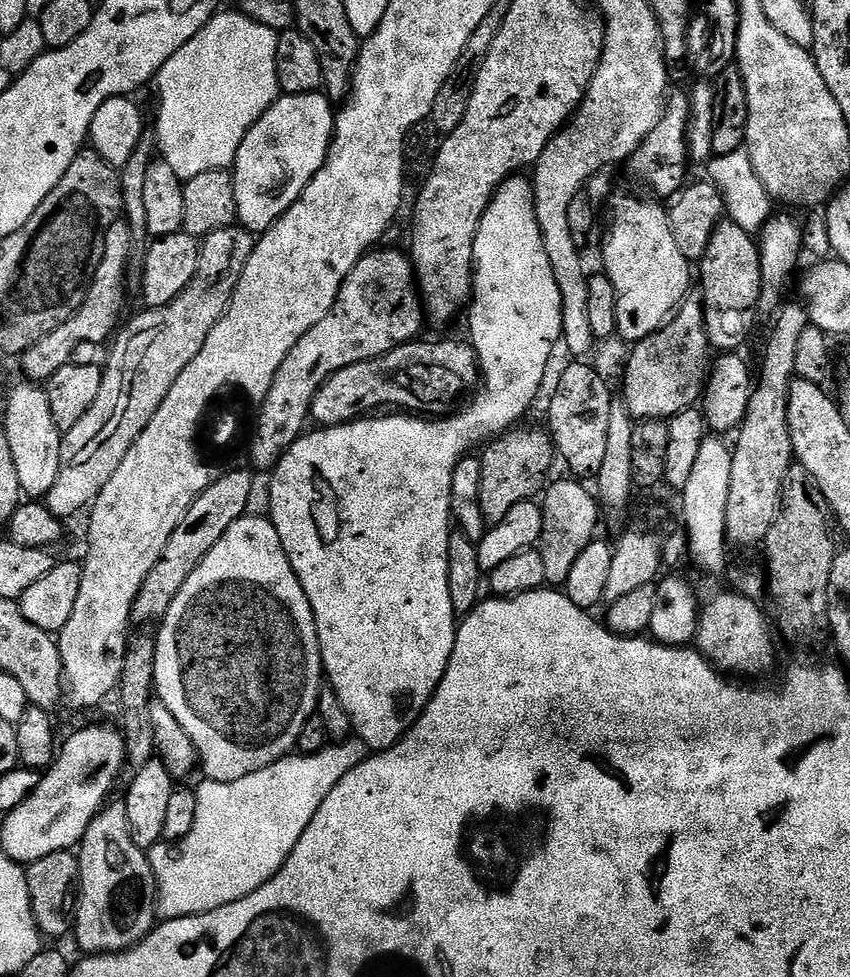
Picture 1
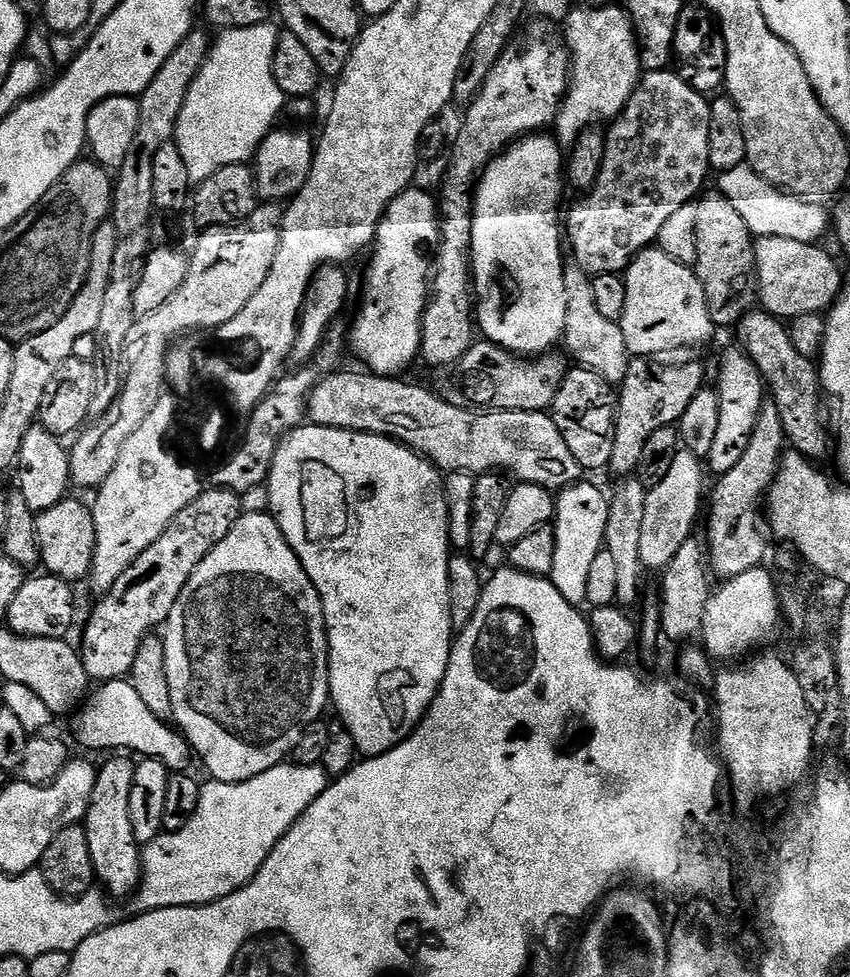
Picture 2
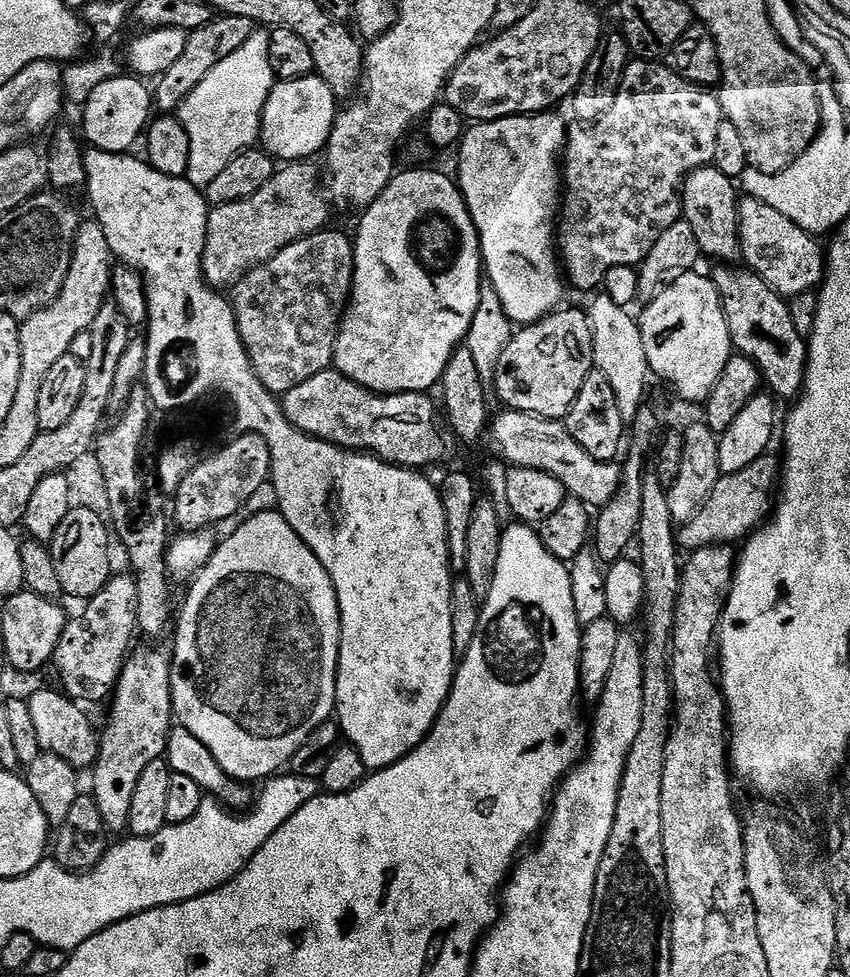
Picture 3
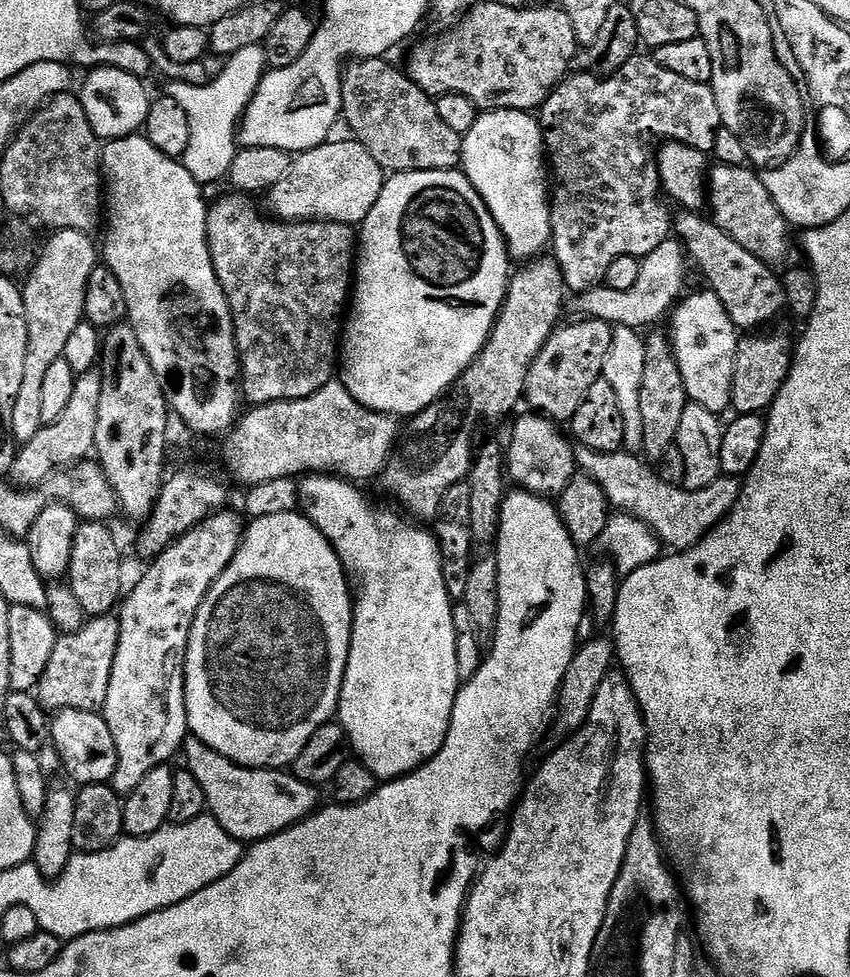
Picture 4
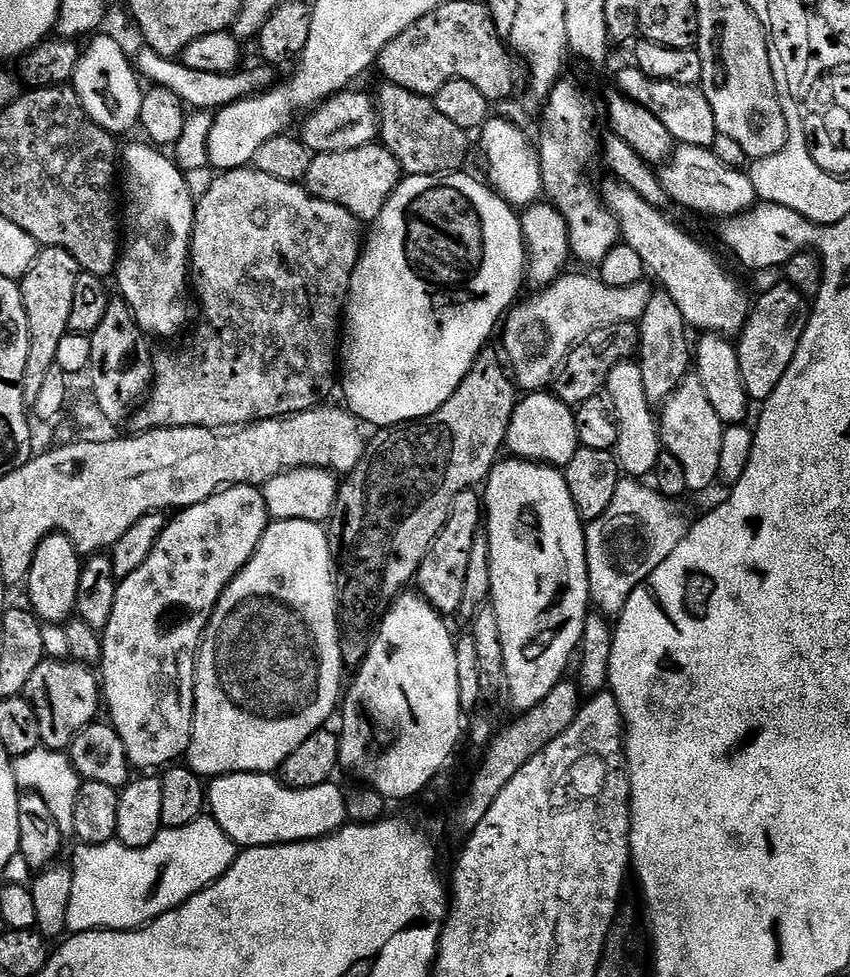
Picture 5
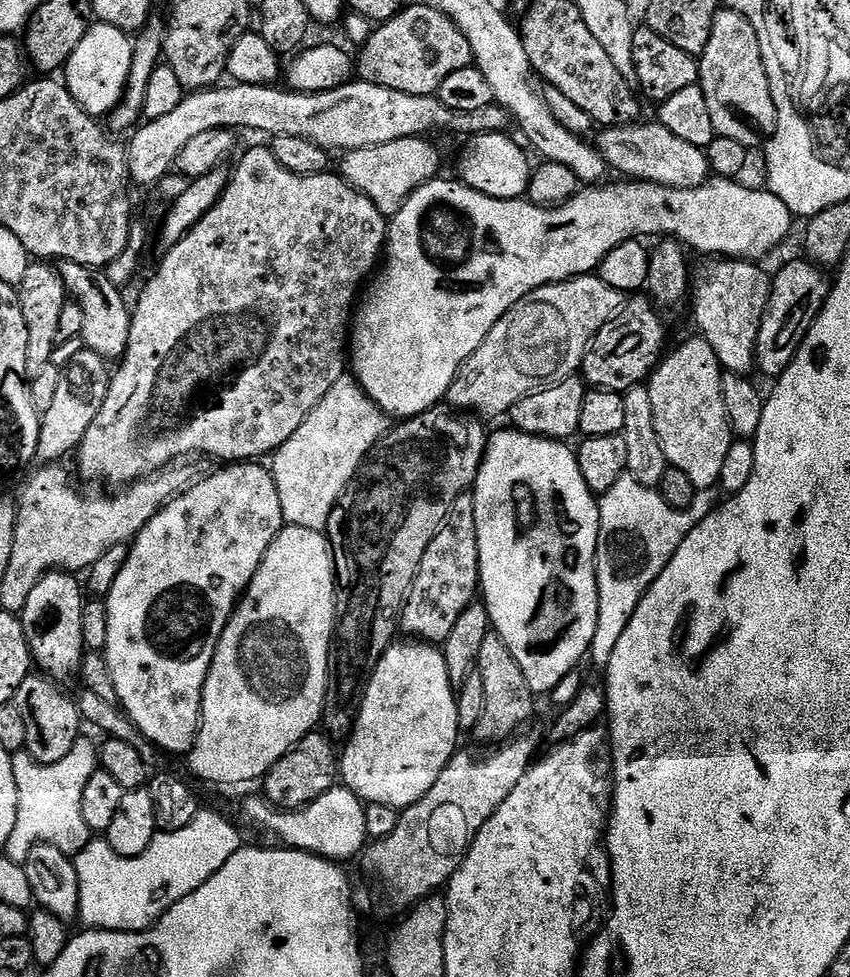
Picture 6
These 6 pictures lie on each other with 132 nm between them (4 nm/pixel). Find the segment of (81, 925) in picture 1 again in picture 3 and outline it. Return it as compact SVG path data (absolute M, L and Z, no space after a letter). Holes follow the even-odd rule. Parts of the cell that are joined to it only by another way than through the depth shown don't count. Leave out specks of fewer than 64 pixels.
M140 648L124 661L124 668L116 682L114 695L111 697L112 717L108 720L108 729L103 729L100 736L100 753L91 769L92 788L90 795L98 802L98 810L102 814L102 822L106 822L109 833L124 832L130 818L130 801L134 799L134 790L138 787L138 778L142 778L142 770L150 766L150 762L161 759L168 751L168 736L174 727L172 710L172 662L167 651L159 652L156 648Z

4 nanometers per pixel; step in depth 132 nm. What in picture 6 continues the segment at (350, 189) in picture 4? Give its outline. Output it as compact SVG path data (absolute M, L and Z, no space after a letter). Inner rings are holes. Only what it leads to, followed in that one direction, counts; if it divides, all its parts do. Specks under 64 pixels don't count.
M407 136L398 138L398 142L386 142L382 146L369 148L356 148L352 152L344 152L339 175L344 177L346 183L357 188L382 214L389 218L398 214L398 210L428 180L437 179L440 172L440 152L431 144L431 139L424 136Z

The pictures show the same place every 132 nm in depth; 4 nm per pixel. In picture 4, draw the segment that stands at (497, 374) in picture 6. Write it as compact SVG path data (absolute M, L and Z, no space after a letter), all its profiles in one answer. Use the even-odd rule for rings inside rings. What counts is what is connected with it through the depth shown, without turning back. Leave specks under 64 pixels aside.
M669 238L660 241L660 244L650 255L640 260L640 273L638 274L638 282L634 282L634 286L630 286L630 290L614 290L607 286L597 286L588 292L579 293L575 297L576 308L584 318L593 320L604 320L606 323L619 326L622 328L635 328L637 330L647 329L649 326L656 326L660 319L667 317L671 313L674 305L681 299L684 288L684 260L686 264L686 253L684 245L679 239Z

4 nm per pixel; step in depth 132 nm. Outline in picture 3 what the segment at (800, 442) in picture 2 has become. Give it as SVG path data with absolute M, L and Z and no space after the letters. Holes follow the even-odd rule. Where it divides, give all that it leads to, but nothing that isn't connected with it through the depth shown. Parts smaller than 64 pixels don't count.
M732 266L717 268L720 269L714 272L714 279L716 288L720 291L720 299L724 301L724 313L733 349L739 355L750 358L760 367L763 383L773 397L788 400L787 402L795 401L804 387L804 375L808 372L808 345L805 337L800 336L798 330L794 330L794 318L789 301L779 296L760 275L747 267L740 266L737 272Z

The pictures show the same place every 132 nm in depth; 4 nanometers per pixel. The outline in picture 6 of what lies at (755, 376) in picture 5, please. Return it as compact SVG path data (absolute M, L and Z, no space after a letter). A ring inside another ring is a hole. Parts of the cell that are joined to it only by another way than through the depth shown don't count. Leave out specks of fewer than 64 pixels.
M807 258L792 260L777 276L771 277L772 293L760 323L756 343L756 368L764 376L780 377L796 356L796 350L804 343L806 334L814 326L818 314L828 300L830 280L825 269Z

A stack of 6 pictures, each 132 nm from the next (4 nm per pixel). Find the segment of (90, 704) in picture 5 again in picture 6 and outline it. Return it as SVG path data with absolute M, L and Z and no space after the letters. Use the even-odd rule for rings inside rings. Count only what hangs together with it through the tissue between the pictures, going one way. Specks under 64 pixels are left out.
M29 674L26 682L18 686L14 703L18 710L22 710L22 718L26 721L26 751L37 764L62 761L82 736L82 719L77 701L60 688L63 687L57 681L43 674Z

